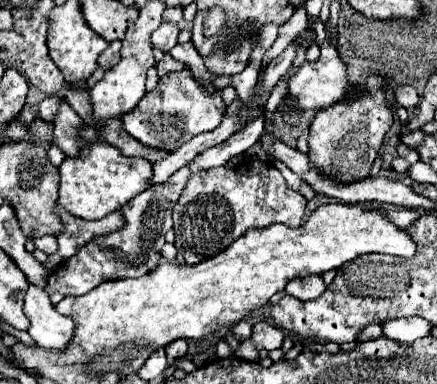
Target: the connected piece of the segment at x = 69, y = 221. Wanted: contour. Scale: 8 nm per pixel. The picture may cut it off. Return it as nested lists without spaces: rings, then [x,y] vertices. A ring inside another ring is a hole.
[[[57,205],[57,211],[59,211],[61,223],[65,225],[65,231],[61,231],[61,235],[57,235],[57,252],[49,255],[43,263],[43,266],[49,271],[67,261],[62,259],[69,259],[71,255],[77,255],[77,251],[93,237],[107,235],[107,233],[123,227],[123,223],[125,223],[119,211],[107,215],[105,219],[99,219],[99,221],[87,221],[87,219],[69,215],[69,211],[65,211],[61,205]]]

